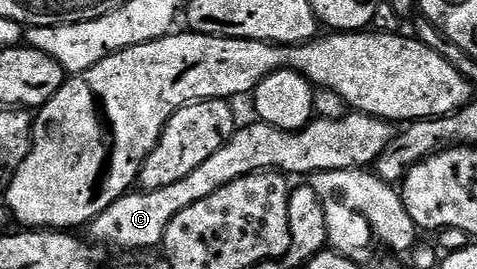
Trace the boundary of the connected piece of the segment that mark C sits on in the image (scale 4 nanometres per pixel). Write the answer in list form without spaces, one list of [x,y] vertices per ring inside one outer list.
[[[348,113],[340,119],[315,117],[299,131],[286,131],[262,121],[254,122],[236,129],[227,138],[227,143],[221,145],[213,157],[197,165],[189,177],[181,177],[181,181],[173,181],[173,185],[165,185],[165,189],[135,189],[113,201],[113,205],[109,205],[109,209],[89,225],[90,238],[99,245],[108,243],[111,247],[128,247],[131,251],[138,247],[158,248],[165,237],[165,229],[169,229],[169,221],[173,221],[177,213],[189,209],[189,205],[197,205],[197,201],[209,197],[209,193],[217,193],[217,189],[225,189],[225,185],[241,177],[256,175],[258,171],[277,171],[292,177],[315,175],[318,171],[367,169],[370,163],[371,166],[378,164],[381,153],[387,151],[397,134],[388,120],[358,113]]]

